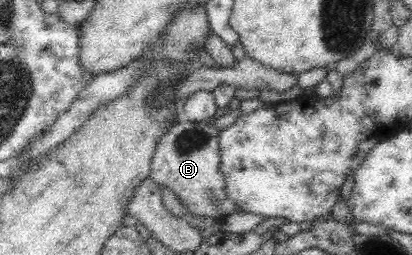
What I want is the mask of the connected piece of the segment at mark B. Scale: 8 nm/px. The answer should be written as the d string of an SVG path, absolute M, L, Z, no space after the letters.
M212 121L176 122L157 142L151 160L150 178L160 188L169 188L194 217L214 218L223 224L226 218L240 212L239 206L227 195L225 173L221 171L219 132Z

